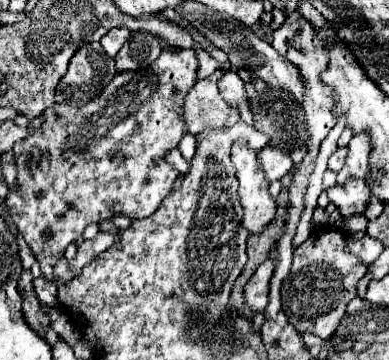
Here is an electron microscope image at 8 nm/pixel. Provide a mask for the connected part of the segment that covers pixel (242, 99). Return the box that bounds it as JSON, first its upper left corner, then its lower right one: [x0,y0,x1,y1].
[218,70,252,124]

